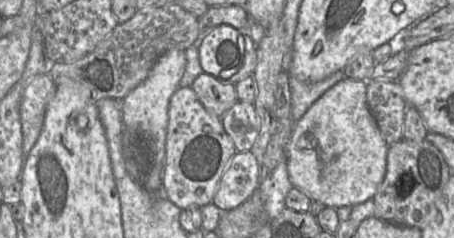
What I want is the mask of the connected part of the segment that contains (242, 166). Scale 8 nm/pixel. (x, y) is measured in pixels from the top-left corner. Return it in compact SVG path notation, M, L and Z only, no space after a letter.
M237 151L221 177L213 204L221 211L233 209L247 200L260 183L257 158L250 151Z

